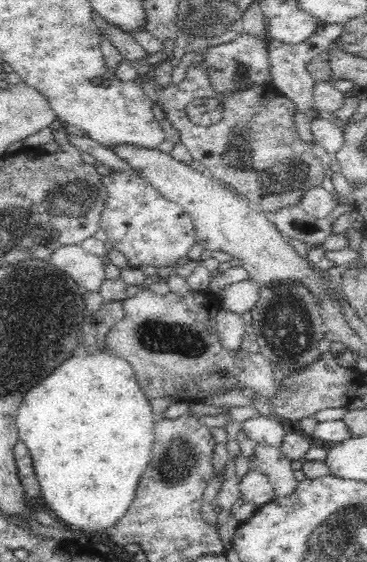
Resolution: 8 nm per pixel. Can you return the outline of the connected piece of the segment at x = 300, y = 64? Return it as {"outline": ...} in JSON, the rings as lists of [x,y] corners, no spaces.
{"outline":[[[320,23],[312,32],[310,38],[306,38],[304,42],[300,44],[285,44],[278,40],[268,41],[266,48],[268,49],[268,58],[270,61],[270,74],[272,75],[273,84],[284,96],[287,96],[296,106],[298,111],[303,112],[311,120],[316,117],[320,117],[316,111],[318,111],[313,105],[313,86],[314,79],[310,75],[310,71],[306,69],[308,62],[310,62],[314,56],[322,54],[329,49],[332,42],[343,34],[345,25],[342,23]]]}

